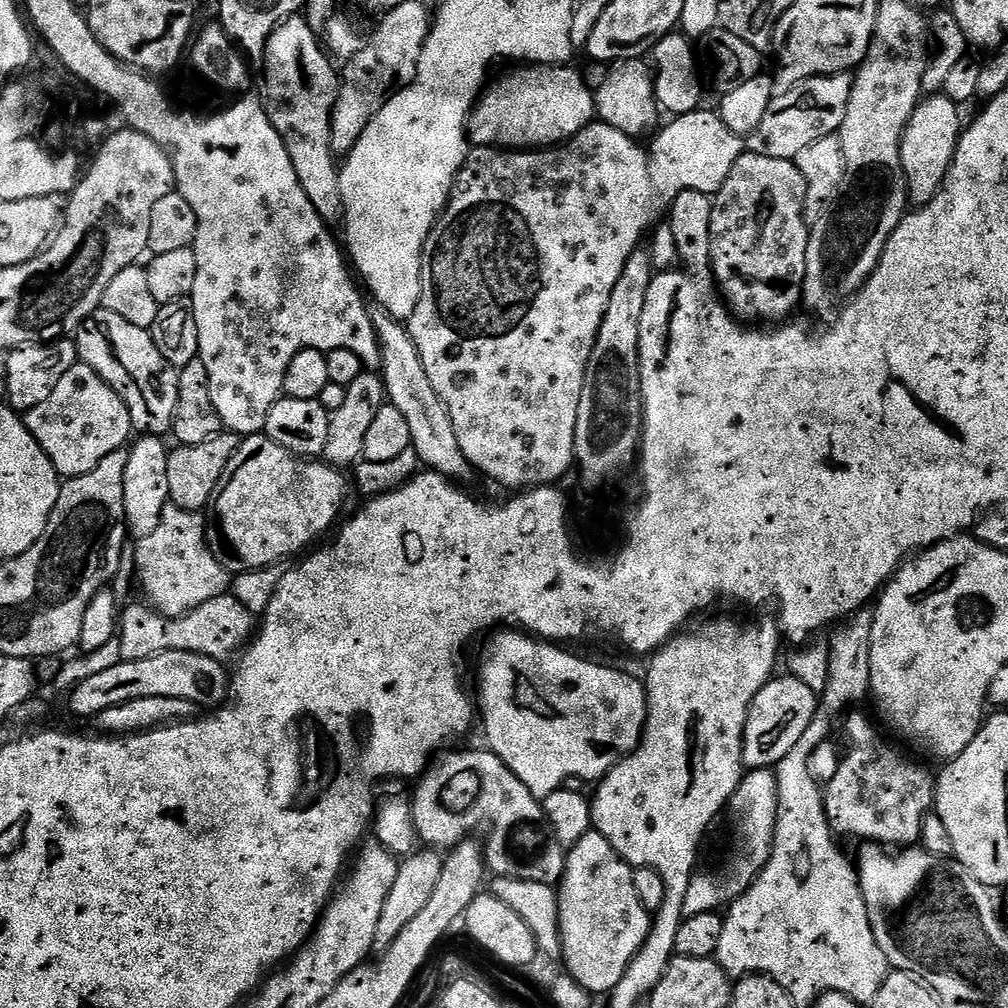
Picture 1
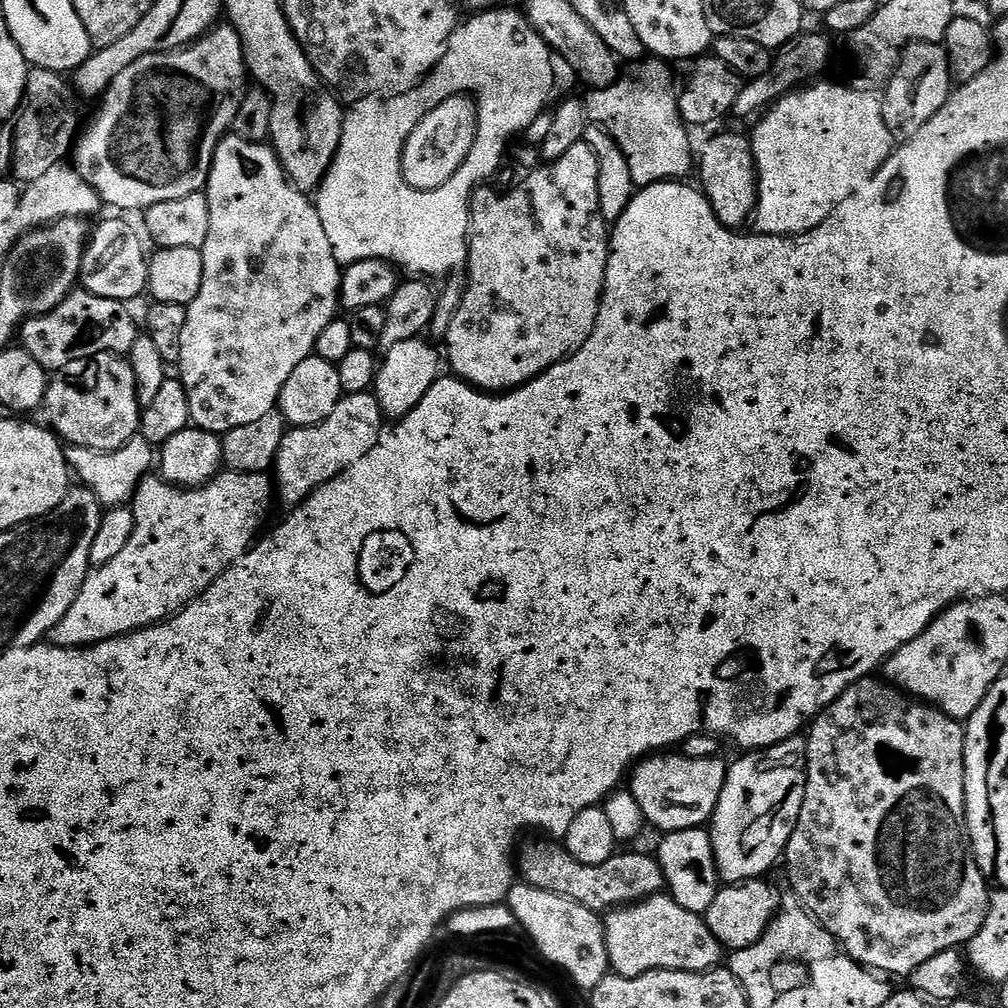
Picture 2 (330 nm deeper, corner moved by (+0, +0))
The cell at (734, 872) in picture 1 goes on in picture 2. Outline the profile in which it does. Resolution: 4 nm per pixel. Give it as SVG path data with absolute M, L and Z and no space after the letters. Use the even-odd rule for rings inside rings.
M803 735L791 736L769 748L749 751L741 760L731 761L721 788L721 801L713 810L710 821L712 849L716 855L716 870L725 885L742 884L767 877L767 872L783 857L784 848L790 842L790 834L798 822L802 810L804 789L801 787L806 775L808 741Z

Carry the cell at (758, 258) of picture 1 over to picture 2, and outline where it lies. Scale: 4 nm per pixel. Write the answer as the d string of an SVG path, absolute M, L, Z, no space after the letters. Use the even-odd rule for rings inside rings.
M716 136L698 156L698 172L702 191L712 203L712 209L725 228L739 229L739 224L749 223L758 201L758 173L749 139L742 136Z

